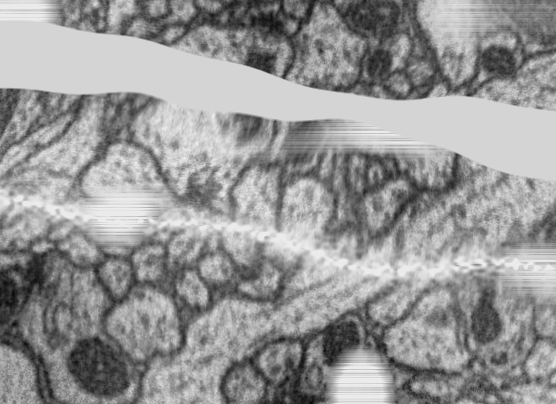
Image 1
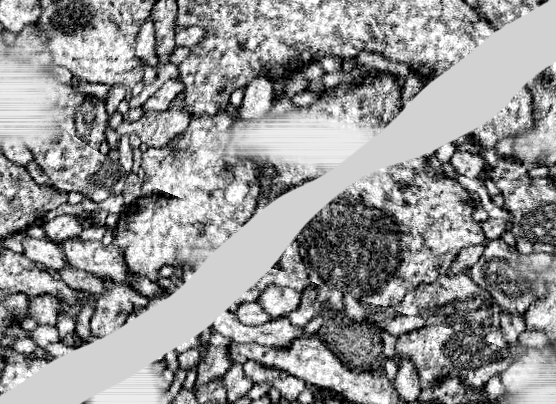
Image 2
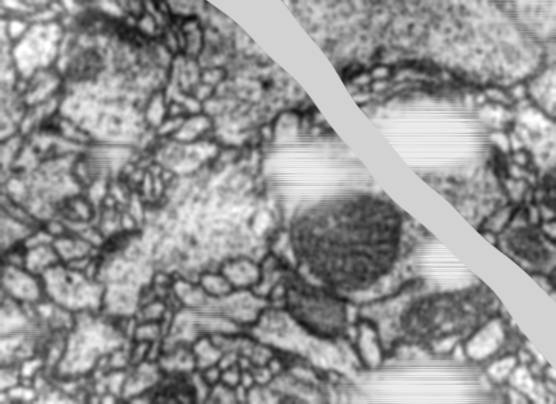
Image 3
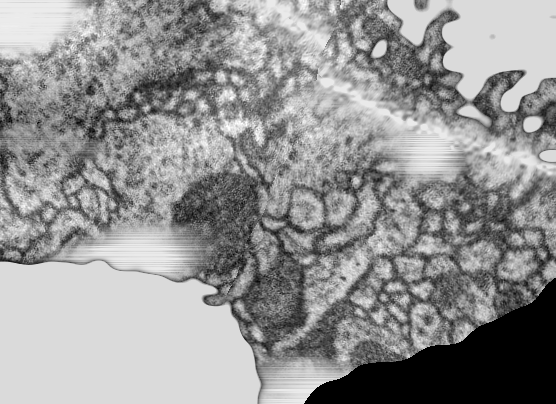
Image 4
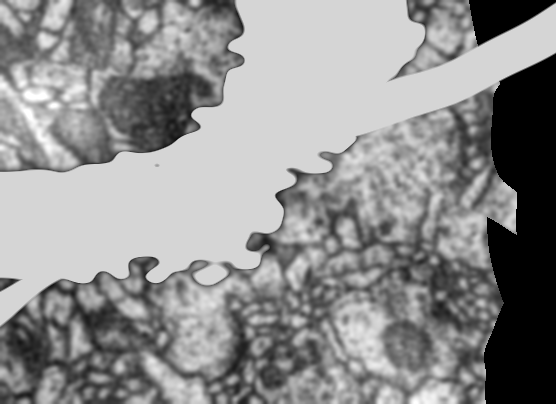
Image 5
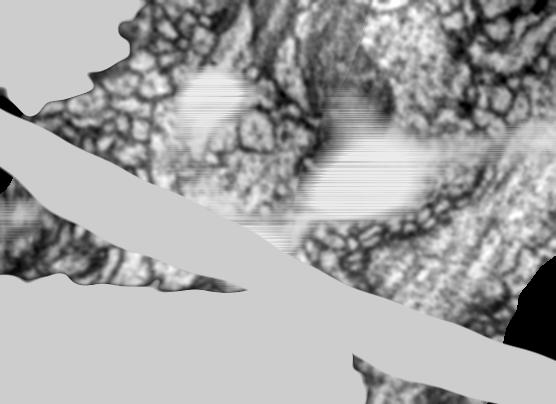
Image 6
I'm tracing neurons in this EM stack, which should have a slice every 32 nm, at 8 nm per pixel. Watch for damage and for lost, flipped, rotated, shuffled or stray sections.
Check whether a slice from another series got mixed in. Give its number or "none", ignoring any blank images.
1

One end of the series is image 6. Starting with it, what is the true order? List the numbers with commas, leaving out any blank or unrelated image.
6, 4, 5, 2, 3

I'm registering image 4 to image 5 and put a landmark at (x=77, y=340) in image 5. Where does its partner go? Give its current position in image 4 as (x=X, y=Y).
(x=423, y=247)

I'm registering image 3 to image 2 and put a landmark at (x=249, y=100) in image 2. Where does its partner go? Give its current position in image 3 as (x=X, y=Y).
(x=278, y=133)

